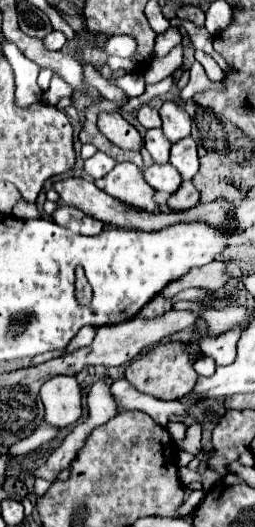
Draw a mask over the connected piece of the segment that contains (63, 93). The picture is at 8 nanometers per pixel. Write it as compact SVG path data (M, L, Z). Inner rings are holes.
M54 73L52 81L50 81L50 89L46 93L42 93L42 101L56 105L56 101L60 97L70 97L70 95L72 95L72 87L58 73Z

